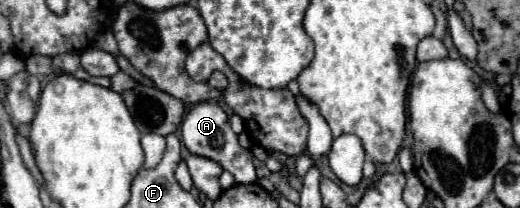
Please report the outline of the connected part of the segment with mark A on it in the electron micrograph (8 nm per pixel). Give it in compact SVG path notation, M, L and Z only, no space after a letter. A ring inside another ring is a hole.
M200 102L186 114L180 128L182 128L182 142L192 154L220 162L222 168L228 170L238 184L256 182L256 170L252 164L252 154L238 144L238 138L230 128L228 114L224 112L224 108L220 108L218 104L212 104L212 102Z

